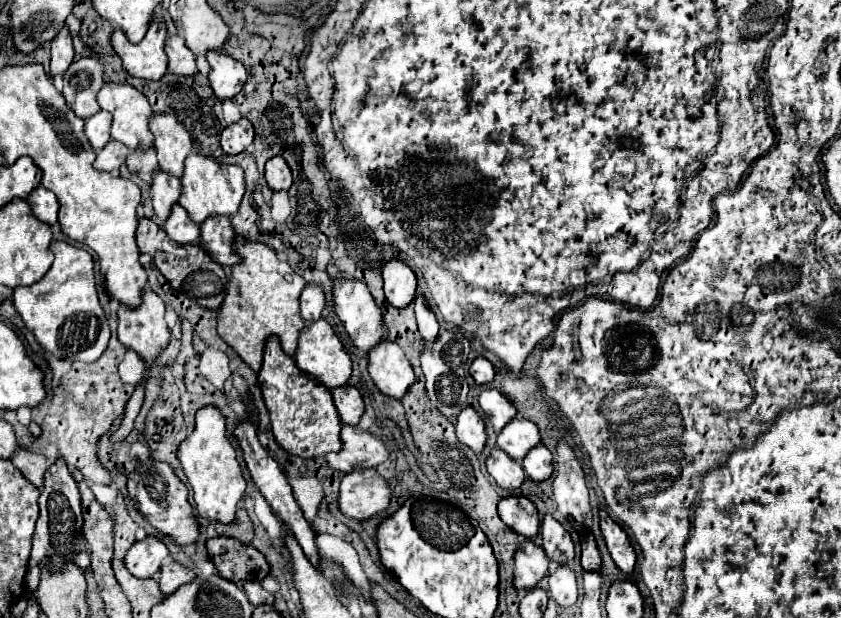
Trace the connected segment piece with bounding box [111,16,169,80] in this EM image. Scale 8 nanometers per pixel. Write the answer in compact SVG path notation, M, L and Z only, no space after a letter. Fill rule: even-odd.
M155 16L147 30L147 38L143 38L139 44L129 44L127 36L121 30L113 32L111 44L129 76L137 76L143 80L161 80L161 76L165 76L167 72L169 62L165 54L165 38L165 22Z

